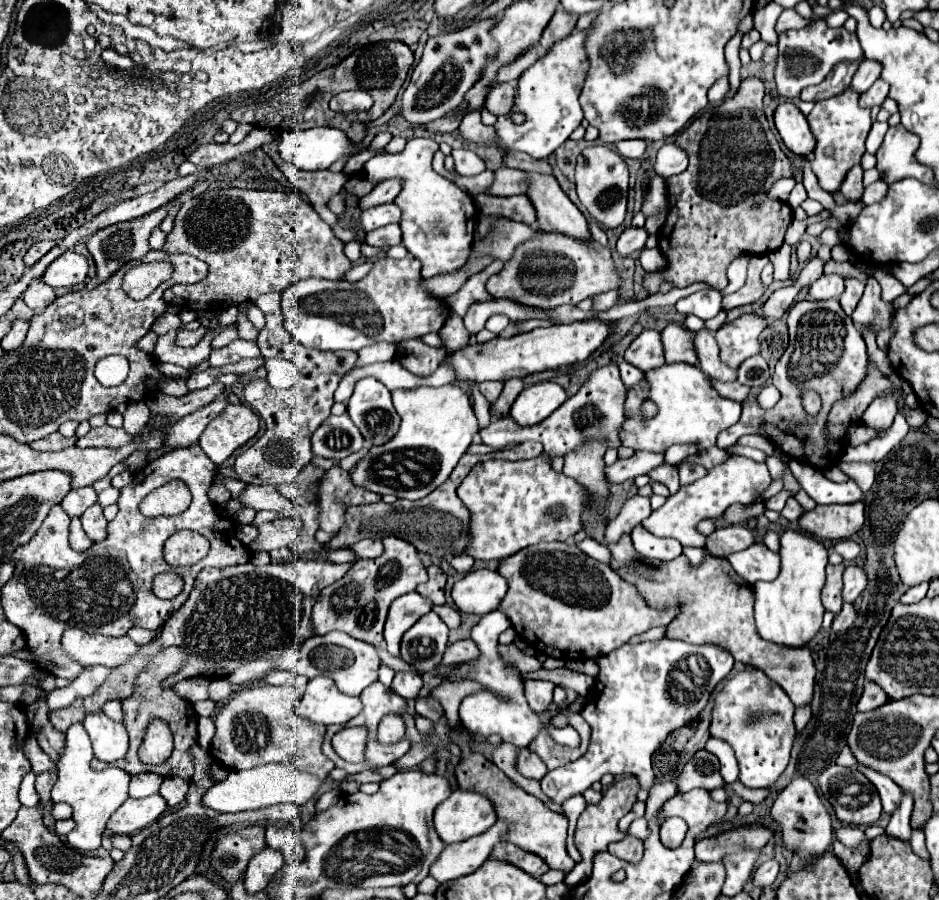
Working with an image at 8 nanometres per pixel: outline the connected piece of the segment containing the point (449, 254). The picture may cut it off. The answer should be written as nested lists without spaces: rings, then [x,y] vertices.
[[[412,138],[404,152],[374,156],[362,168],[366,180],[372,184],[380,184],[388,178],[398,178],[402,182],[402,190],[394,200],[394,204],[402,210],[402,244],[422,262],[422,278],[452,272],[466,264],[472,250],[474,220],[478,218],[472,196],[432,170],[432,154],[436,150],[438,144],[434,140]]]

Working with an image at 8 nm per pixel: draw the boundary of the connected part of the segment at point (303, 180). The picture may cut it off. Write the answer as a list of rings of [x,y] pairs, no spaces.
[[[280,164],[278,166],[284,176],[302,192],[310,198],[314,210],[320,214],[320,218],[334,226],[338,224],[338,216],[334,212],[330,212],[328,208],[328,200],[342,190],[344,182],[348,180],[348,176],[344,176],[342,172],[330,172],[330,170],[314,170],[314,172],[308,172],[308,170],[300,170],[296,168],[294,164]]]

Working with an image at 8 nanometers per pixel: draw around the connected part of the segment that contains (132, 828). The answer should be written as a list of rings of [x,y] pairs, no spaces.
[[[152,794],[146,798],[128,798],[108,820],[108,830],[114,834],[136,834],[138,830],[146,828],[148,824],[152,824],[154,820],[158,820],[162,816],[162,812],[166,810],[166,802],[164,798],[160,798],[160,794]]]

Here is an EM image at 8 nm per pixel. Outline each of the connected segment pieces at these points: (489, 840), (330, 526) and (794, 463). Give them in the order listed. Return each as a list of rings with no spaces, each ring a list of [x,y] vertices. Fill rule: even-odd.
[[[498,820],[488,832],[480,836],[474,836],[460,844],[444,846],[444,850],[430,868],[430,876],[436,882],[444,884],[448,880],[456,880],[460,876],[472,874],[488,860],[492,846],[500,840],[502,834],[506,834],[506,830],[508,830],[508,822]]]
[[[334,466],[332,470],[326,472],[320,484],[320,494],[318,494],[318,506],[322,510],[320,528],[329,533],[338,532],[344,524],[346,506],[371,504],[378,502],[381,498],[379,494],[352,486],[350,474]]]
[[[790,460],[790,470],[802,490],[806,490],[816,504],[852,504],[862,498],[862,490],[854,480],[840,484],[830,482],[818,468],[812,468],[800,460]]]

